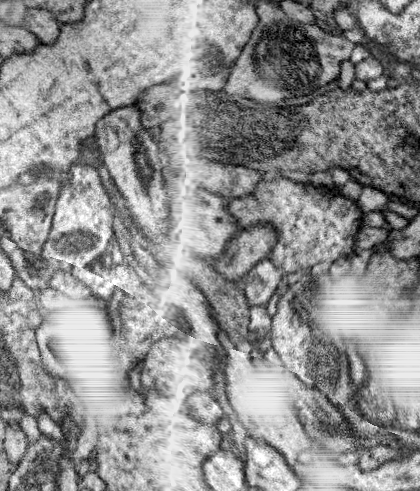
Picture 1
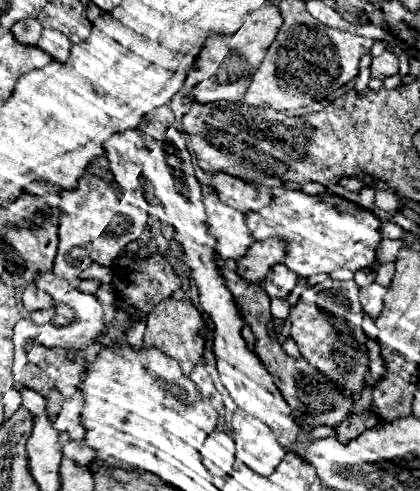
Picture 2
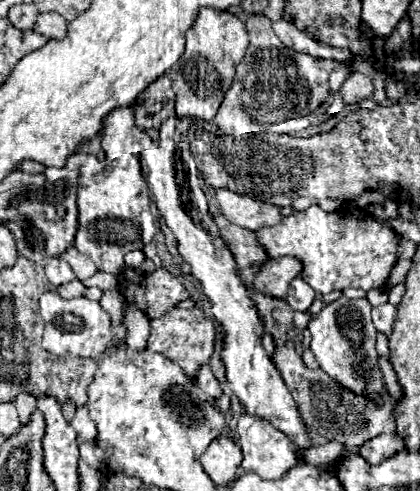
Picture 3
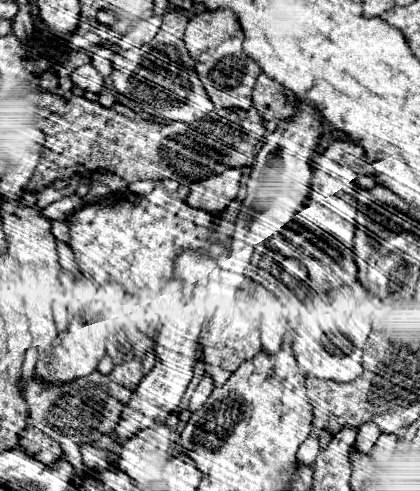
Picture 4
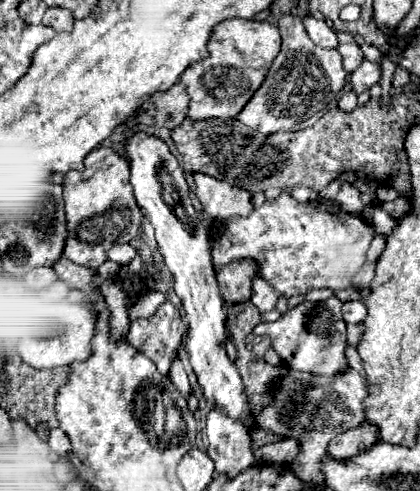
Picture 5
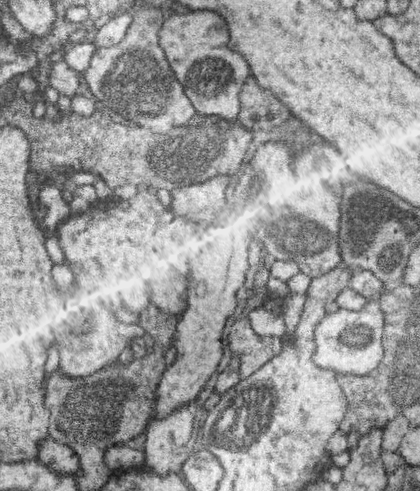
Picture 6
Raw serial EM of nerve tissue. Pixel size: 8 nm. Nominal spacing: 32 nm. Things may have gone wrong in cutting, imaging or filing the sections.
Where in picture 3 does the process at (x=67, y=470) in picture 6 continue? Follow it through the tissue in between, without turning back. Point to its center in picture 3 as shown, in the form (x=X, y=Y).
(x=379, y=449)

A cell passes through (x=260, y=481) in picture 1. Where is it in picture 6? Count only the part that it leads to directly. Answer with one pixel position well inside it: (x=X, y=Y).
(x=164, y=453)

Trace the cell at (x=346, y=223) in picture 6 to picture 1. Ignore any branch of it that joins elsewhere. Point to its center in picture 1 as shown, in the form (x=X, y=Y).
(x=14, y=223)

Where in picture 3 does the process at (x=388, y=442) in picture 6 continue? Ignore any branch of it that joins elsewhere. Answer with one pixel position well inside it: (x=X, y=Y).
(x=26, y=404)

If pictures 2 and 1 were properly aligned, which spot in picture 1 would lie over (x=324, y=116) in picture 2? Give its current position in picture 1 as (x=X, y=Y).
(x=306, y=109)

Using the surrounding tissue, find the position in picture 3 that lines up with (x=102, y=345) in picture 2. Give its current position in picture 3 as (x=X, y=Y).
(x=107, y=352)

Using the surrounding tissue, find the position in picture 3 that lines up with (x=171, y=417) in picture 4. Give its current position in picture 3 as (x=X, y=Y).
(x=238, y=400)

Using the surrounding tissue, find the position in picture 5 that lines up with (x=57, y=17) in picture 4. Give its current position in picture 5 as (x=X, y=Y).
(x=396, y=10)

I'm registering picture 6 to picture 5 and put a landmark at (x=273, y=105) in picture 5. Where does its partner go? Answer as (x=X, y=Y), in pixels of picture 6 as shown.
(x=161, y=100)

